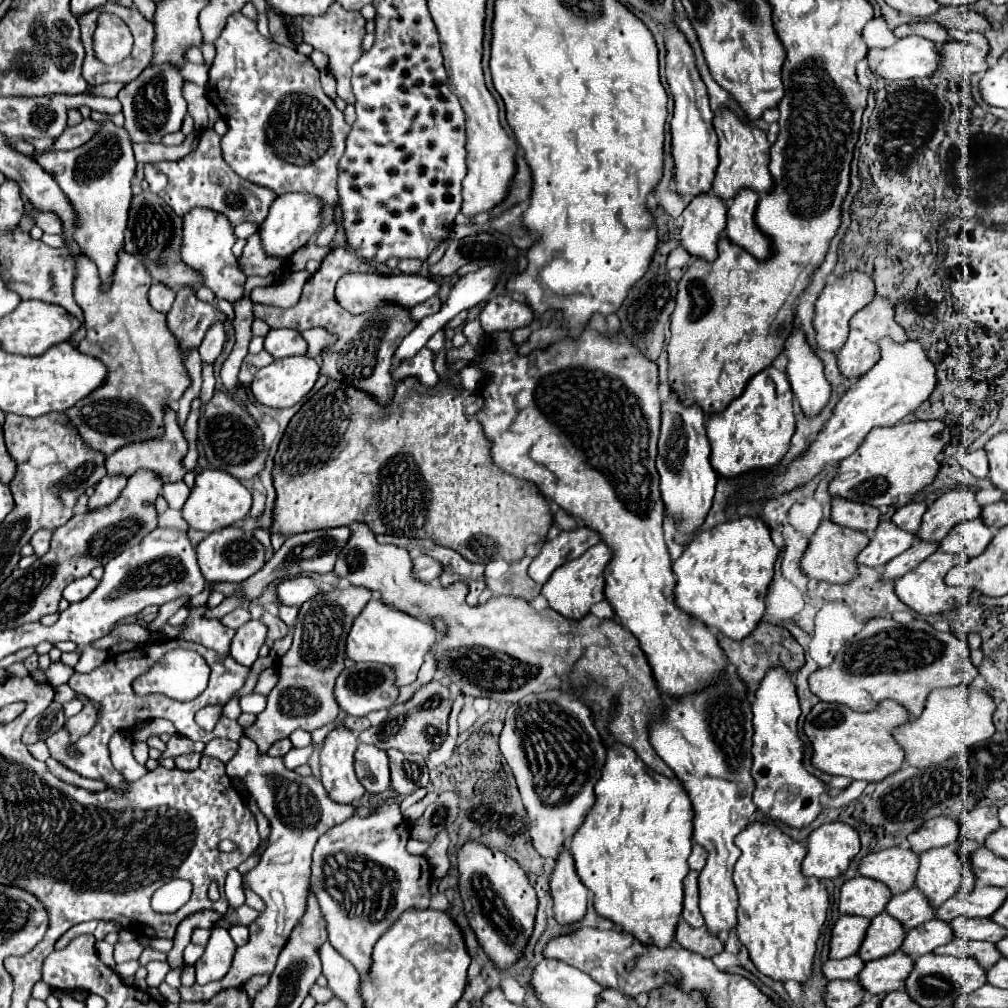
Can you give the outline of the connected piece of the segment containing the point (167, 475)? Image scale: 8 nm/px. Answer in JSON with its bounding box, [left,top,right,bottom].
[105,406,187,482]

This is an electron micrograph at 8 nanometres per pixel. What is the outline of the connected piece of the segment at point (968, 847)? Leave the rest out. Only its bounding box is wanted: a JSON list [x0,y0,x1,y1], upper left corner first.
[915,840,983,908]

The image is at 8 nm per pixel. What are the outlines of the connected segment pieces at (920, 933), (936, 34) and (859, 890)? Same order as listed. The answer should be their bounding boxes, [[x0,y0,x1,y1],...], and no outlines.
[[901,918,955,958],[895,22,951,44],[839,876,891,918]]

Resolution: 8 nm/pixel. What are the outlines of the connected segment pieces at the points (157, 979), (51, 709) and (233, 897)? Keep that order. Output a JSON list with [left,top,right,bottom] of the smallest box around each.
[[147,962,171,988],[23,702,65,744],[224,869,245,909]]

